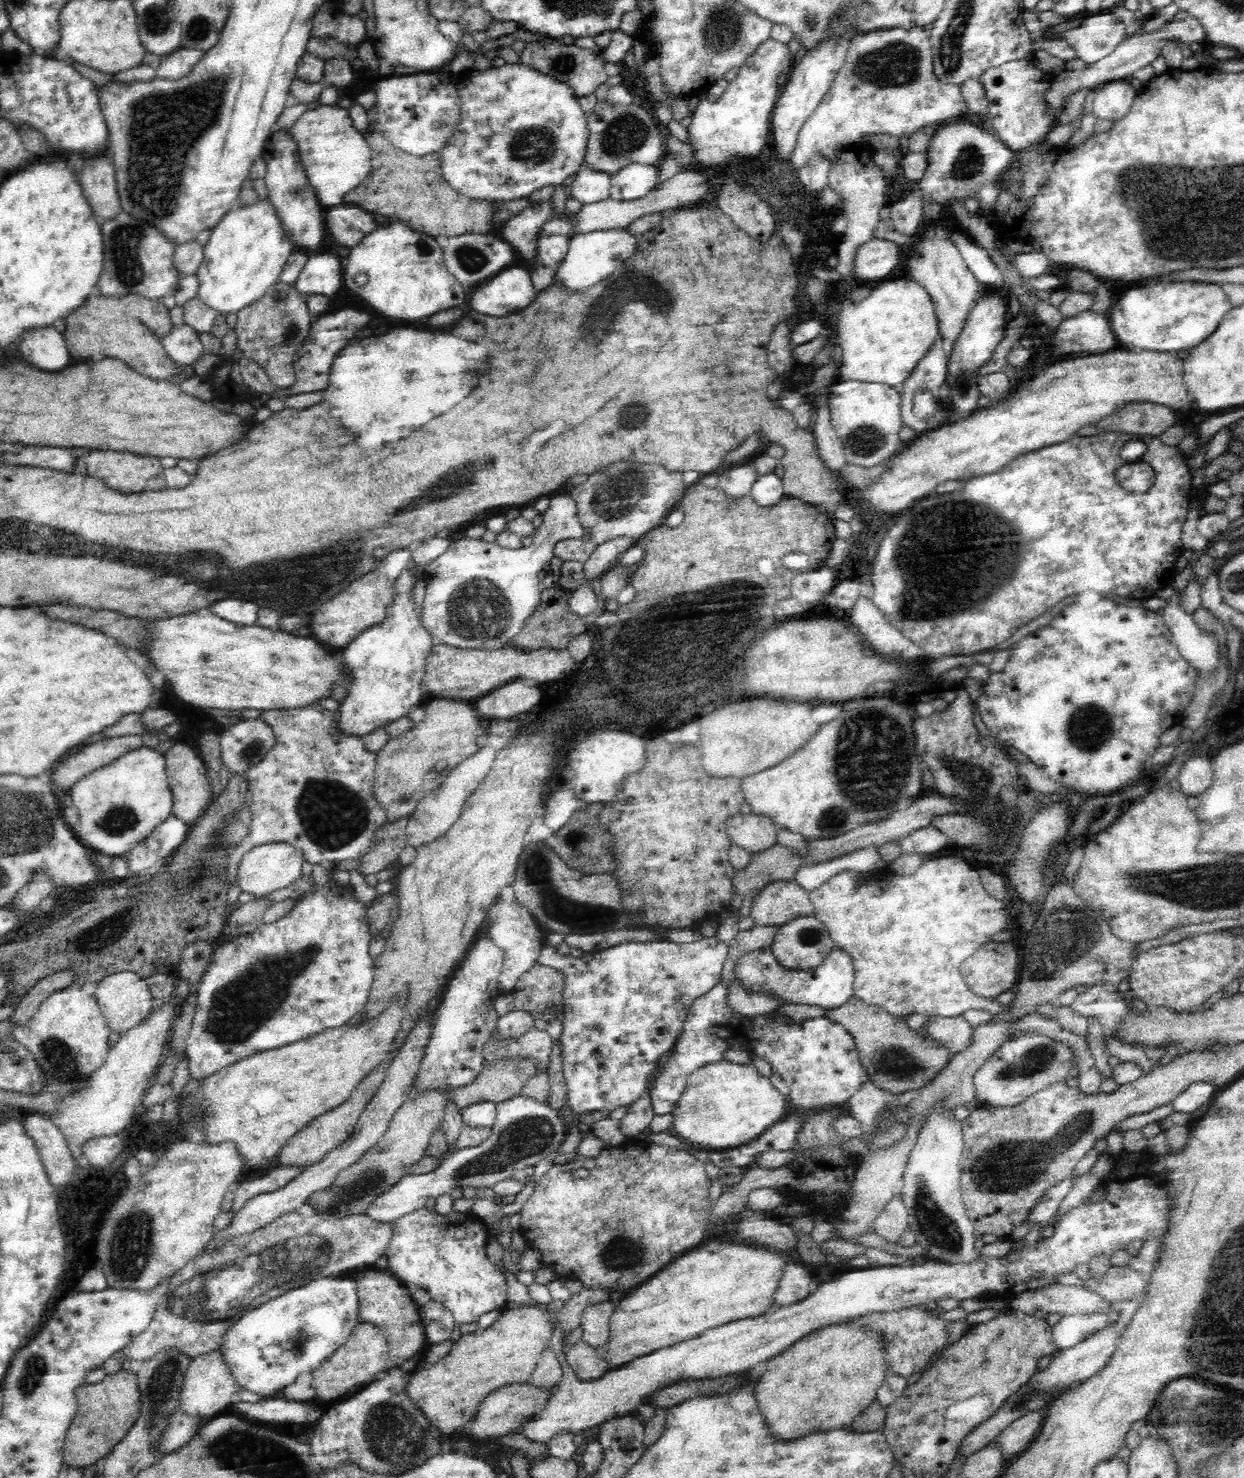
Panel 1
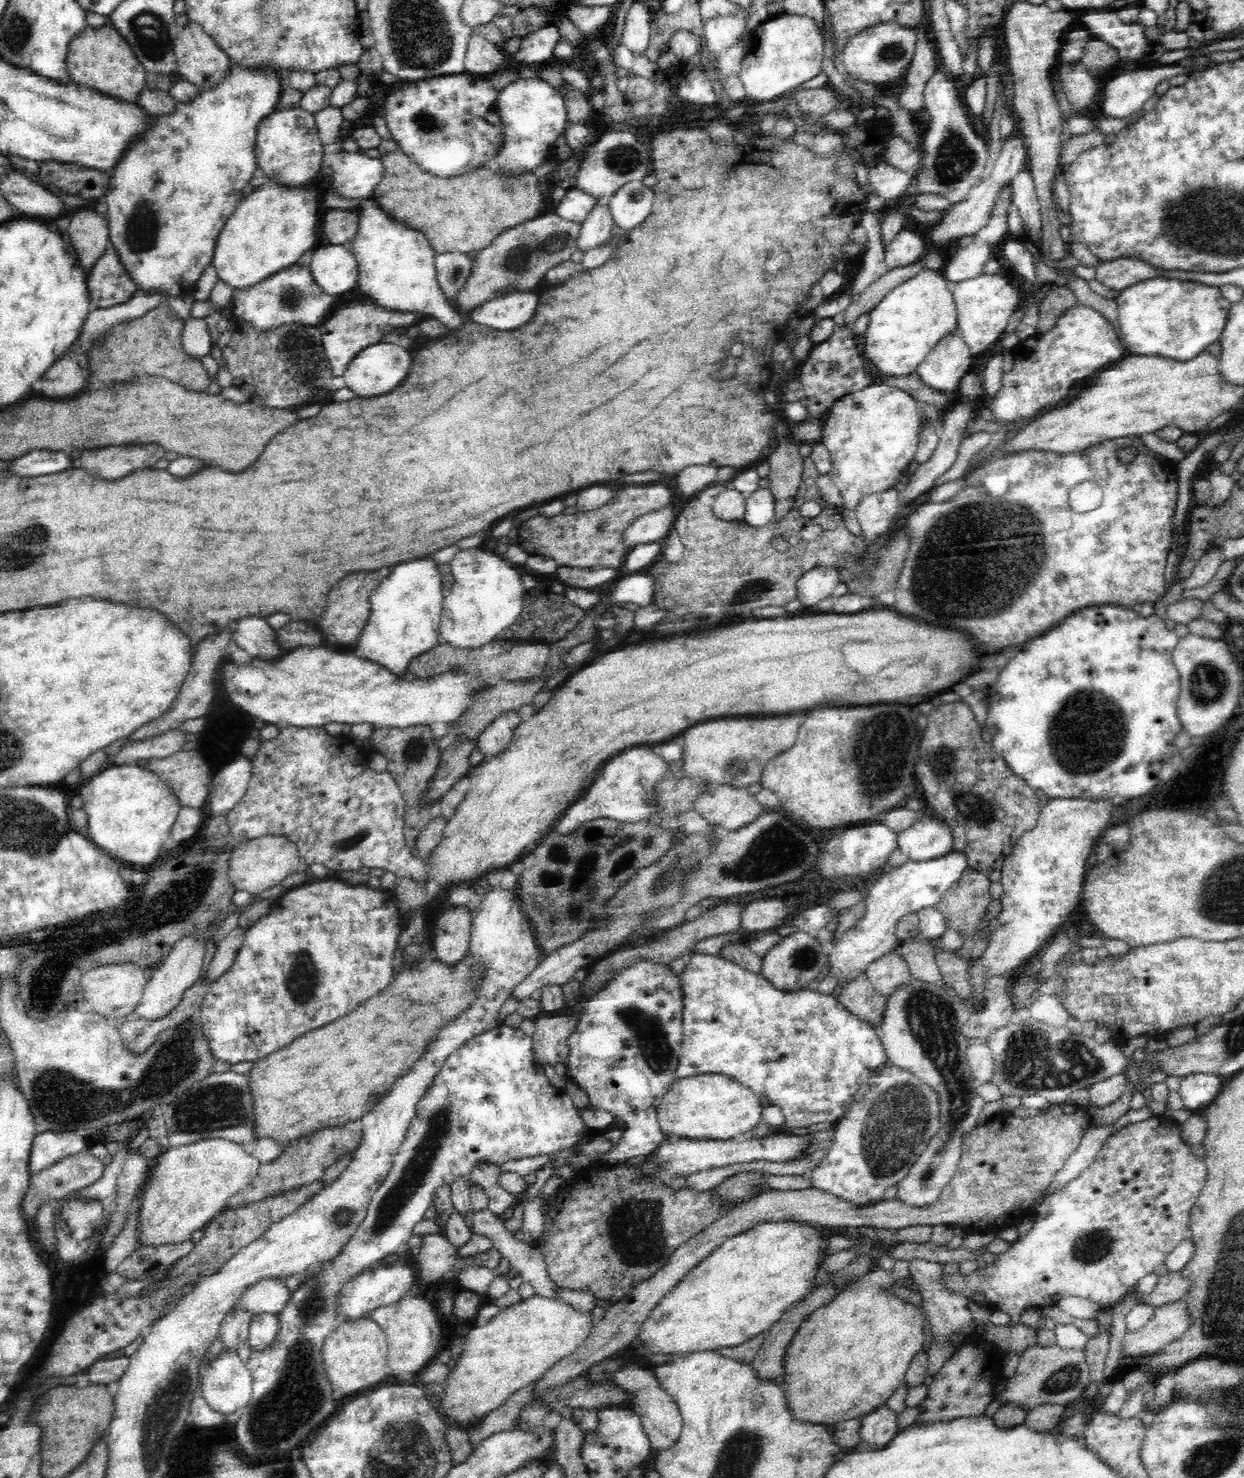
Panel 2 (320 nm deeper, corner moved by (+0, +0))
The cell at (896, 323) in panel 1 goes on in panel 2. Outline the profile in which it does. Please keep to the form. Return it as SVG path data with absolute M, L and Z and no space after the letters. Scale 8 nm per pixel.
M924 267L886 293L884 300L869 312L864 356L882 376L905 377L914 373L932 346L958 325L953 289L946 276L945 269Z

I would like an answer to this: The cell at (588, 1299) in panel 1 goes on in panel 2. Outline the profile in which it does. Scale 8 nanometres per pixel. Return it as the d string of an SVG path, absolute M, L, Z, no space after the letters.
M528 1384L518 1392L514 1392L496 1410L484 1415L478 1424L471 1427L468 1432L470 1442L475 1447L480 1444L481 1440L492 1436L493 1433L500 1432L502 1429L515 1428L520 1410L526 1404L530 1404L533 1398L533 1384Z

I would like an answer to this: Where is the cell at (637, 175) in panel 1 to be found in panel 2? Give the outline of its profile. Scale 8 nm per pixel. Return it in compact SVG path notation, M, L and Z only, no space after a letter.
M632 180L621 185L610 196L602 196L598 202L608 203L615 224L625 233L650 216L655 202L655 191L654 188L644 185L642 180Z

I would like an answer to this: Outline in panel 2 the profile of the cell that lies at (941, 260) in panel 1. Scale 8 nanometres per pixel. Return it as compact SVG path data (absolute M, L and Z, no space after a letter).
M956 325L953 331L937 341L934 350L924 358L915 372L926 386L953 399L954 390L958 389L962 376L968 372L973 360L974 356Z

